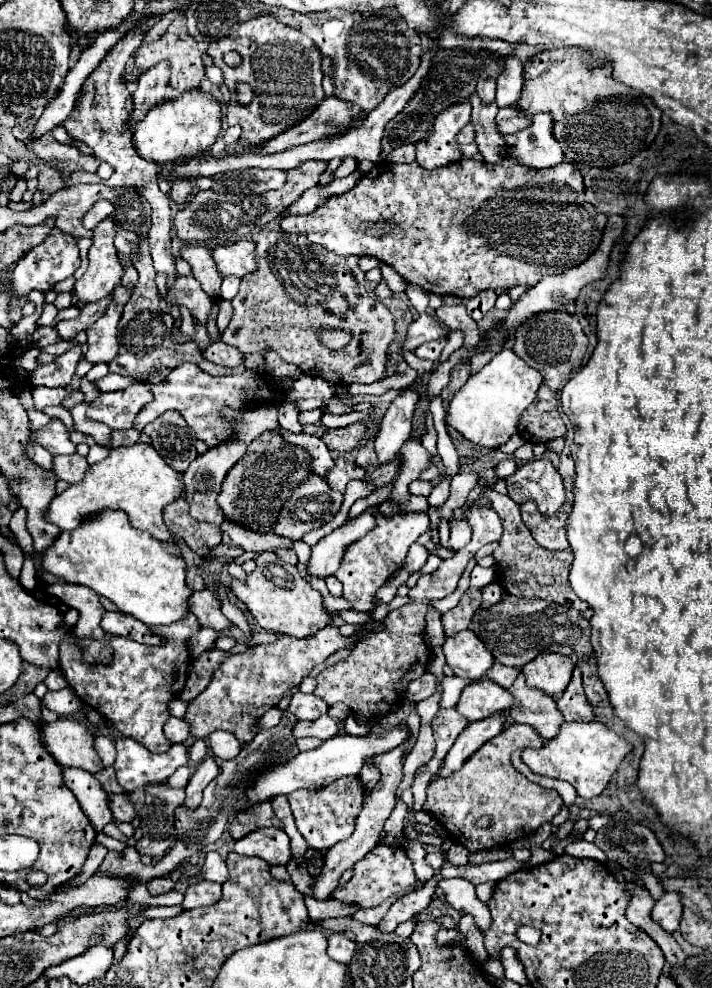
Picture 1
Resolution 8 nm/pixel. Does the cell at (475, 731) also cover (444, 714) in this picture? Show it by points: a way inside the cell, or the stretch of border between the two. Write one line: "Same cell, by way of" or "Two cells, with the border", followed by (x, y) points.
Two cells, with the border (437, 775), (446, 754), (458, 739), (458, 736), (465, 731), (469, 722)

